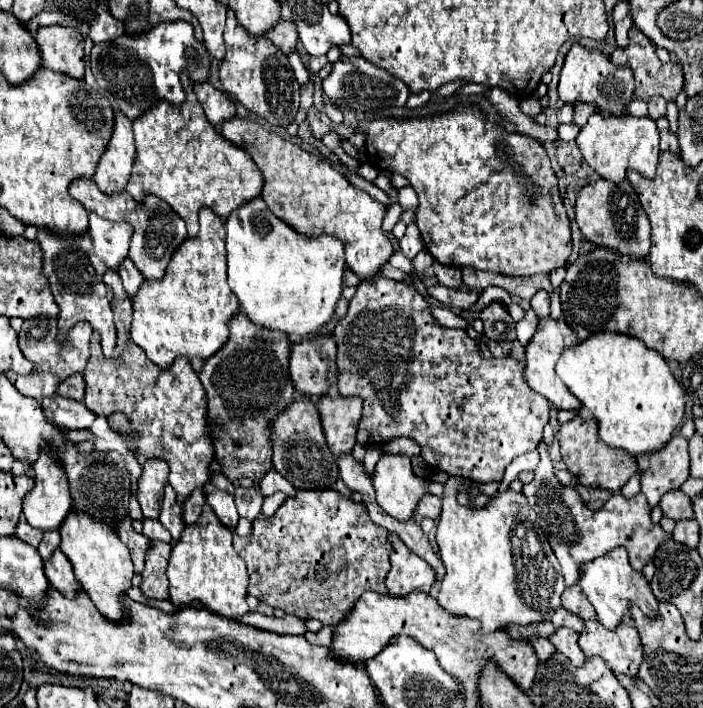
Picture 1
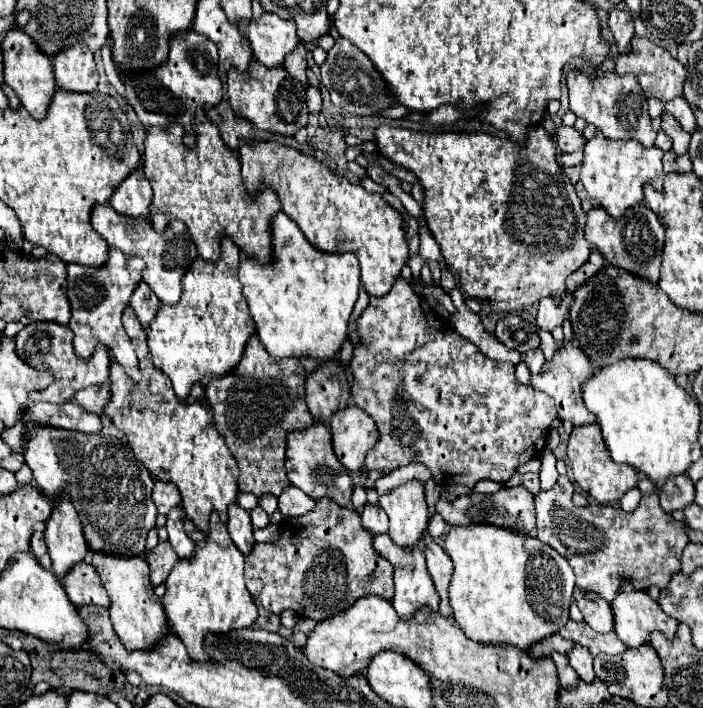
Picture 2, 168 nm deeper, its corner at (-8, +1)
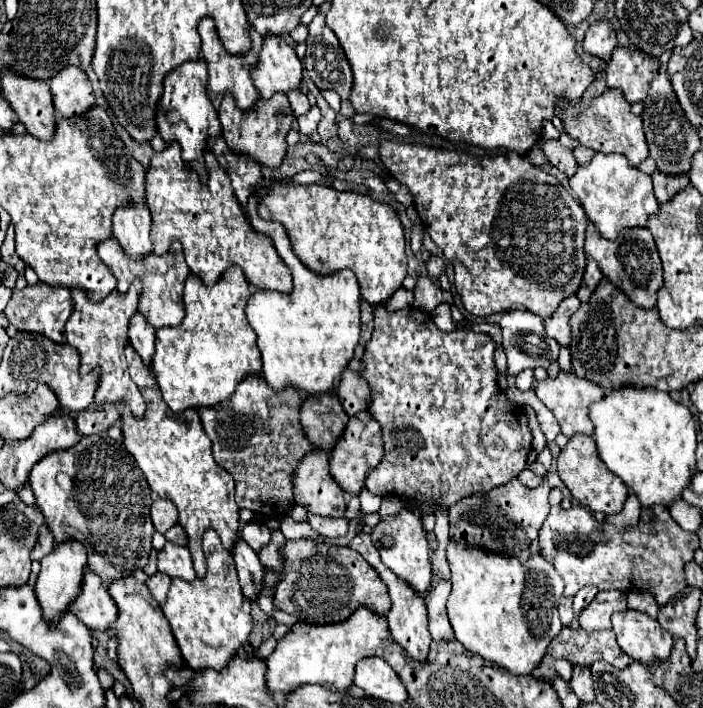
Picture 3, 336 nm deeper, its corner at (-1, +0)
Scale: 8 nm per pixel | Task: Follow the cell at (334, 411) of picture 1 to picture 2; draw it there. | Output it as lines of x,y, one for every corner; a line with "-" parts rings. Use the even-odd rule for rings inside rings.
357,406
335,412
329,422
333,434
333,450
341,464
357,474
365,466
365,456
377,444
377,424

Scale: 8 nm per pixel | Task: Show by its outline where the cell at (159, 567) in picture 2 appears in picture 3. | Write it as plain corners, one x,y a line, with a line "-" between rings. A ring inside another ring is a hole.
156,573
156,575
150,575
146,579
146,585
150,589
150,593
154,595
154,599
162,605
164,599
166,599
166,593
168,593
168,587
170,587
170,577
166,573

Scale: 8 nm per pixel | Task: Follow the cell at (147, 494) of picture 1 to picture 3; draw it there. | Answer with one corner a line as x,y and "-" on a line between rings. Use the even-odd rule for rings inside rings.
156,497
152,503
152,509
150,509
150,517
152,517
156,531
166,533
178,521
178,511
176,511
174,503
170,503
168,499

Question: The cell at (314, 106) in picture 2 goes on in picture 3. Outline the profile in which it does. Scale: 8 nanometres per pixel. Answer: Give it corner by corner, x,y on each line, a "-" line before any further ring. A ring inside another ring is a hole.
314,105
306,115
300,115
298,117
298,129
300,129
300,133
312,135
316,131
318,121
320,121
320,109

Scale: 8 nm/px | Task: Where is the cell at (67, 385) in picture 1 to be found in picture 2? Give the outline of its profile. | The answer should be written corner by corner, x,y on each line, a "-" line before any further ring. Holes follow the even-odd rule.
91,386
75,394
73,398
83,410
93,412
97,416
103,416
103,408
109,402
109,386

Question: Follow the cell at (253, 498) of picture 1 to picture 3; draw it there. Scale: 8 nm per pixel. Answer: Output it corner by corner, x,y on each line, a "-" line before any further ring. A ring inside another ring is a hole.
250,521
242,529
242,537
254,551
260,551
260,547
270,541
270,529
264,523

